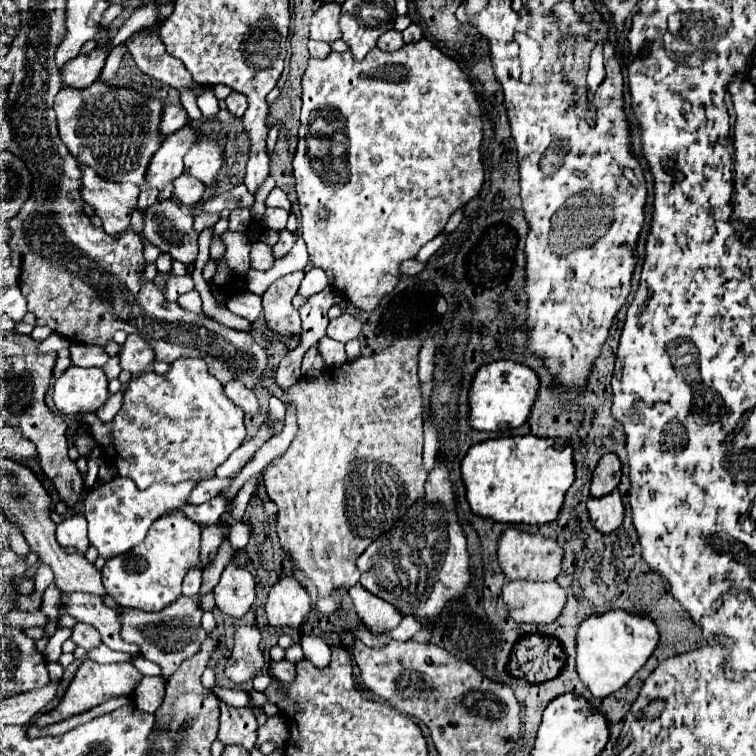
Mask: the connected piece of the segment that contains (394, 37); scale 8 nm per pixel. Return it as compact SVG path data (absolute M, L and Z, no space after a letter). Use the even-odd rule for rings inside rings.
M389 30L389 32L381 34L377 40L377 48L381 48L381 50L399 50L403 44L405 44L403 36L397 30Z

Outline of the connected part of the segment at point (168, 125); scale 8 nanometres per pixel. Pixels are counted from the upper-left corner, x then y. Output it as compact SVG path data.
M169 104L163 110L163 120L161 120L161 132L165 136L177 132L179 128L183 128L183 124L187 124L187 112L181 104Z

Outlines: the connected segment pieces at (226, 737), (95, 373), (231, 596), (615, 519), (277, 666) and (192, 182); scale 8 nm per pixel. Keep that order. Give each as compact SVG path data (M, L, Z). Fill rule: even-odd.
M227 702L219 704L221 708L221 726L217 738L229 746L239 744L245 750L251 750L257 744L257 718L249 708L235 708Z
M69 366L53 386L53 402L61 414L95 412L107 398L107 376L101 368Z
M235 562L225 568L219 584L215 586L217 610L227 616L241 618L253 606L255 600L255 582L249 570L237 568Z
M613 490L611 494L601 496L601 498L589 498L587 508L589 508L589 516L595 528L603 534L611 534L623 524L625 504L621 500L619 490Z
M281 660L281 662L271 662L269 672L277 676L281 682L293 682L295 680L295 664Z
M181 174L179 178L175 178L173 186L175 186L175 196L179 198L179 202L183 206L191 206L191 204L199 202L205 192L203 182L197 180L195 176L189 176L189 174Z

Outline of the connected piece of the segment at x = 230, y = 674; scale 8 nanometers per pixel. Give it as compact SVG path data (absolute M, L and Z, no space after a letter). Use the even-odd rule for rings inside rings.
M249 626L237 628L235 646L225 666L225 676L235 684L243 684L251 680L257 672L261 672L267 666L263 654L259 652L259 640L261 634L257 628L249 628Z

